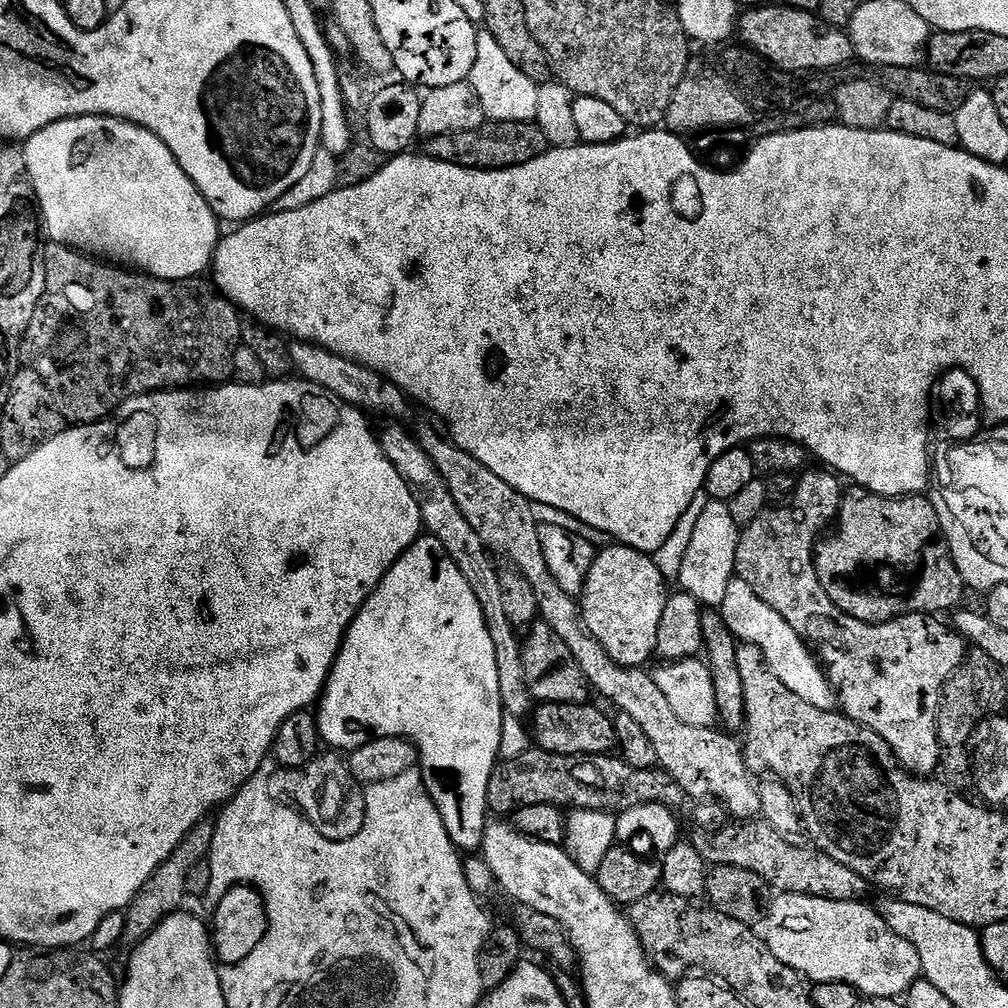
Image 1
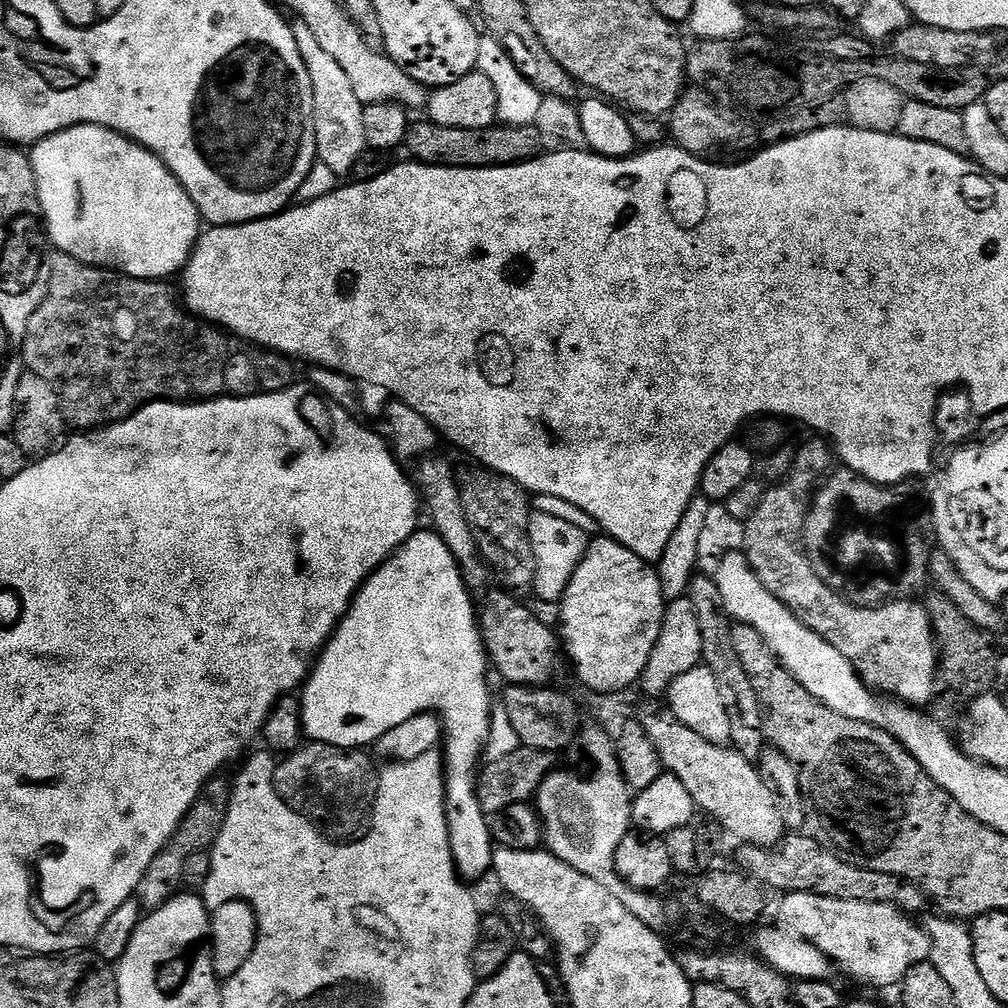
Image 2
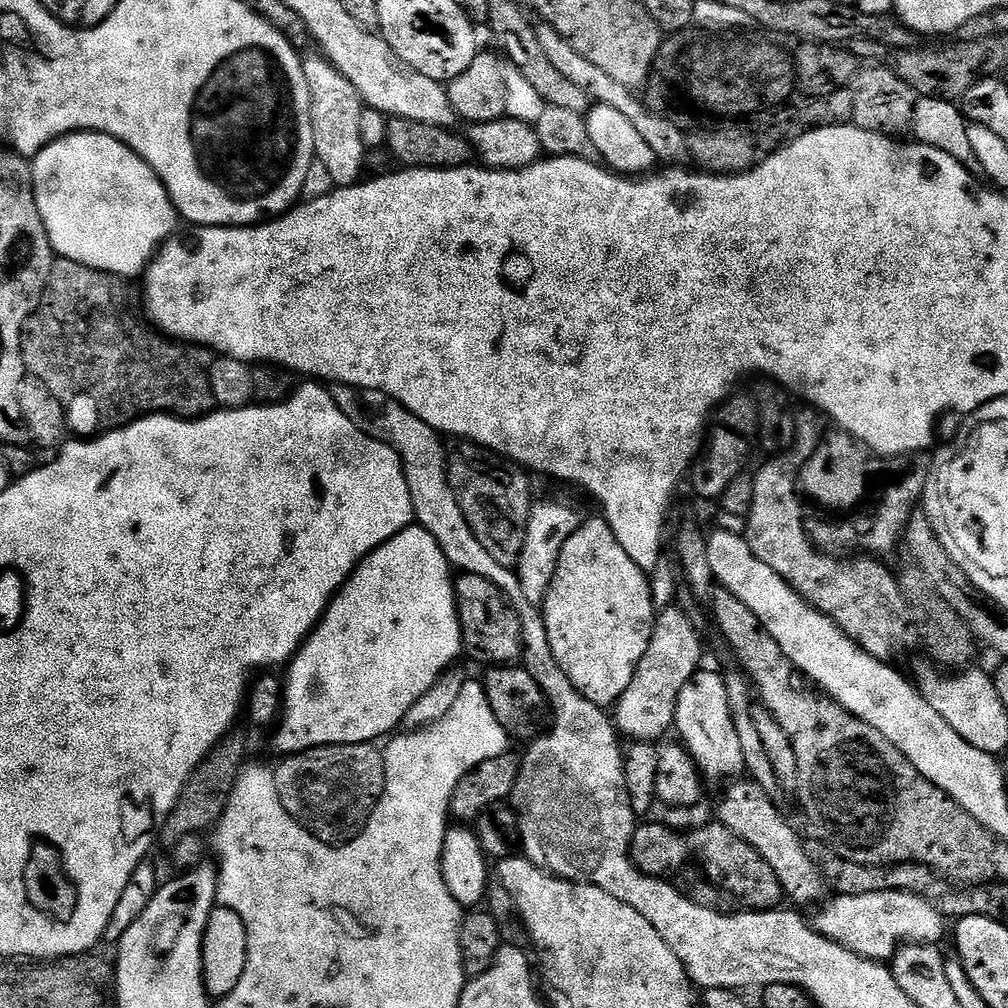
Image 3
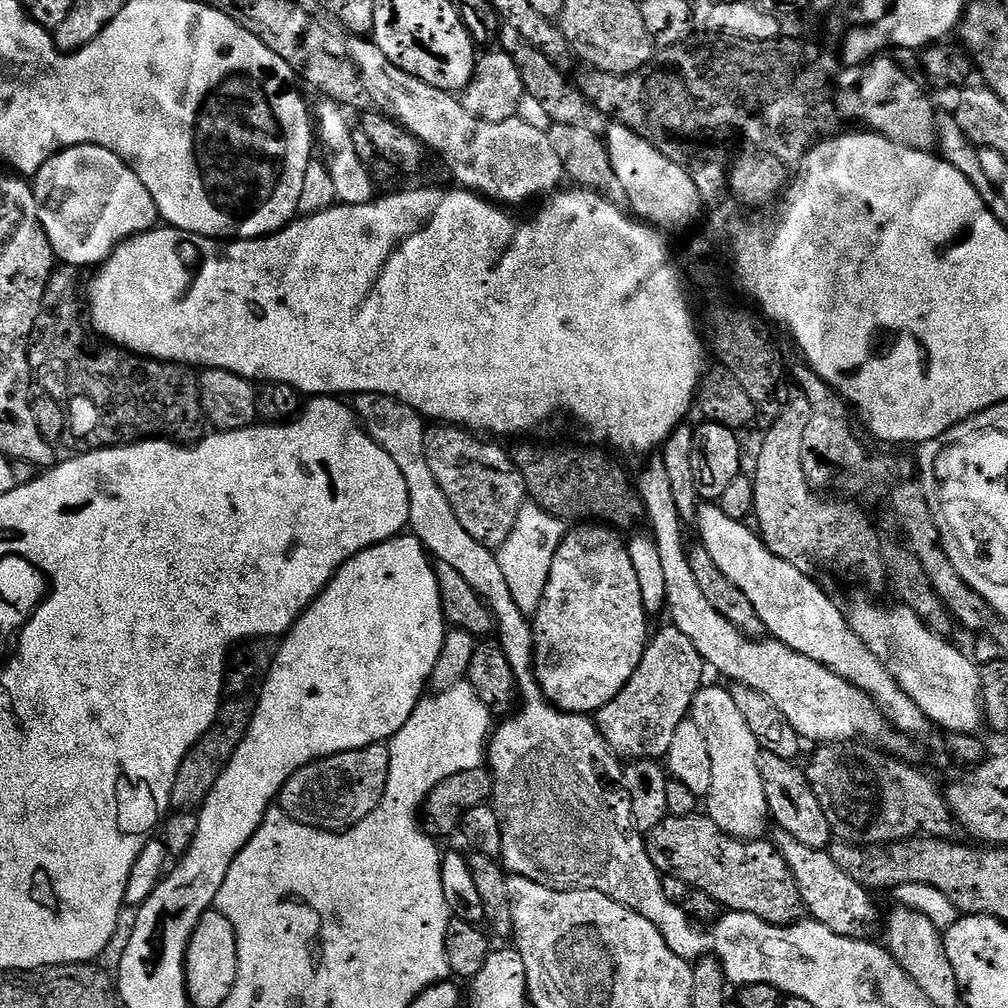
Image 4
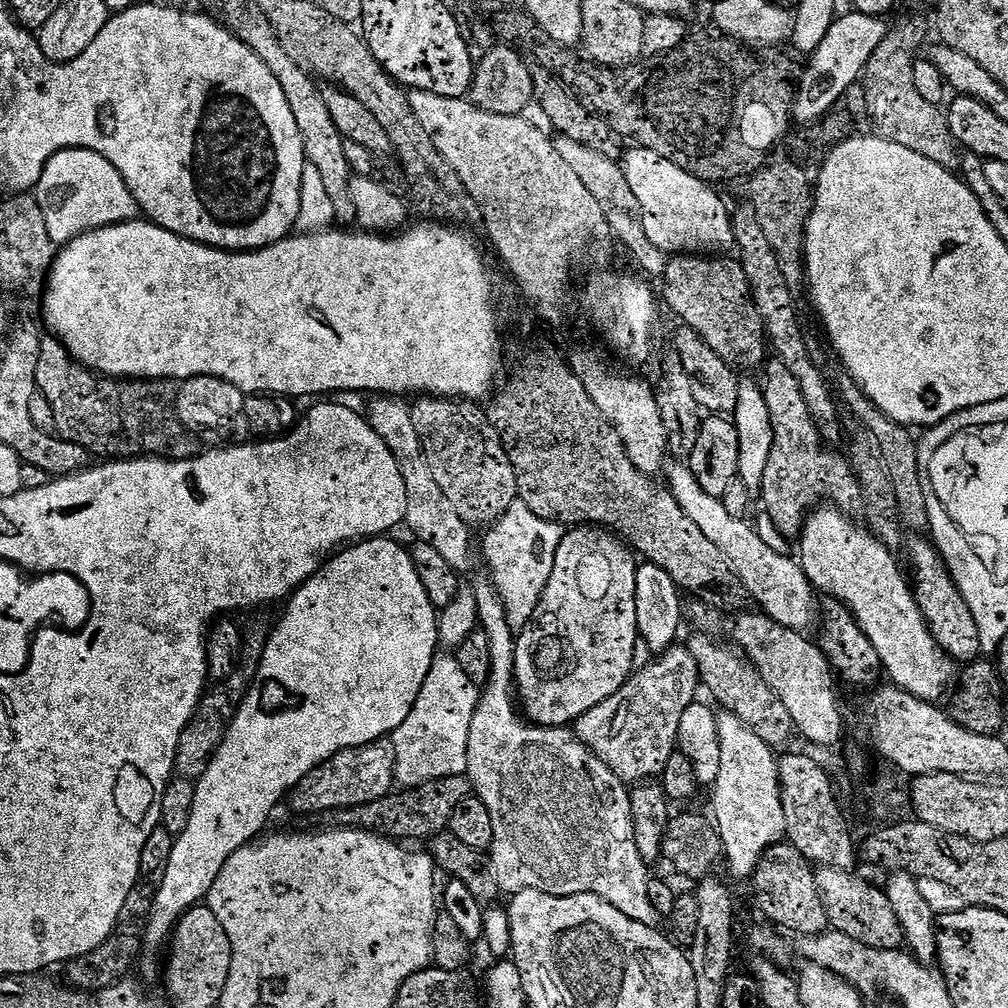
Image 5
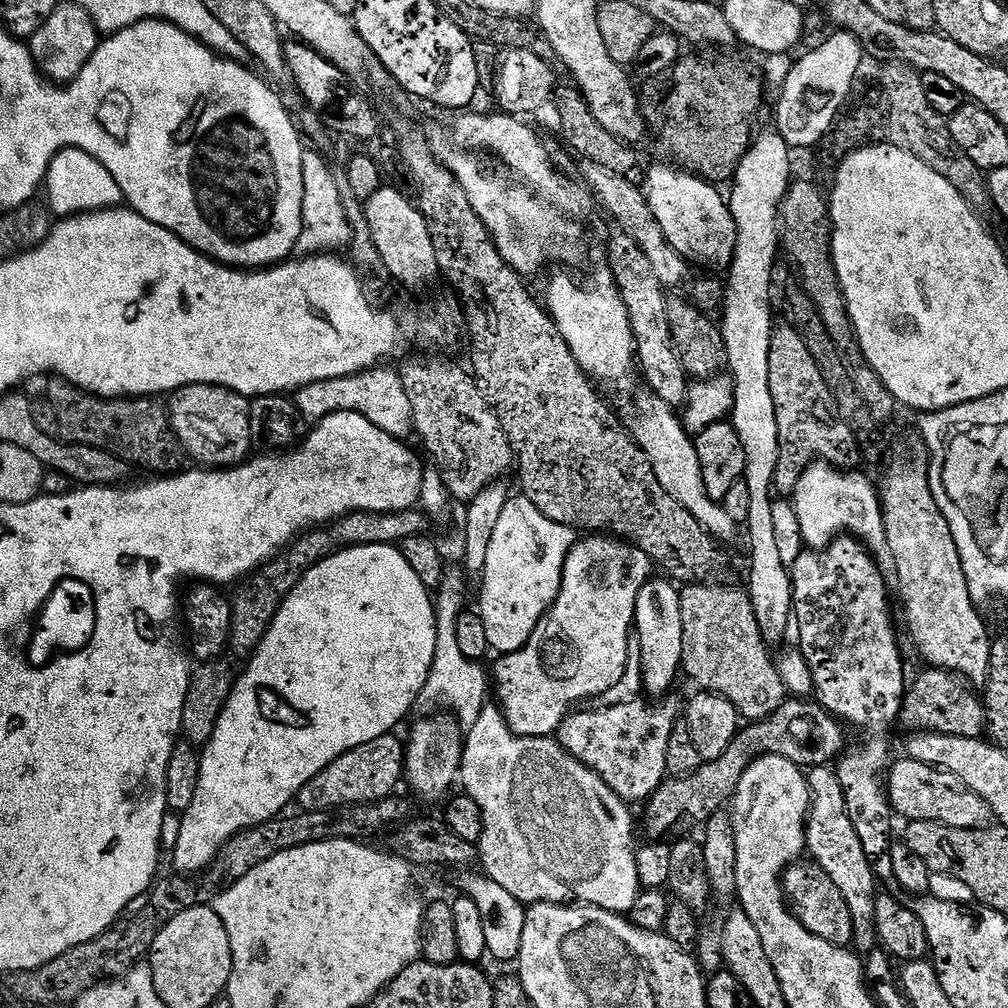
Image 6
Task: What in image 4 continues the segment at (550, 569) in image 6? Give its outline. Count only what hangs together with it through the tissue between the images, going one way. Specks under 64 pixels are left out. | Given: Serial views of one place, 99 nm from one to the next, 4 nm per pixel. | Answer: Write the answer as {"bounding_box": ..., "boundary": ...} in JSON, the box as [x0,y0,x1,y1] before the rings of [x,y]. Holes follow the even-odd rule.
{"bounding_box":[496,502,565,617],"boundary":[[[525,502],[514,530],[510,530],[510,538],[506,538],[506,542],[496,552],[502,574],[506,574],[506,583],[514,593],[514,602],[518,602],[518,610],[522,610],[524,616],[535,617],[544,600],[550,566],[554,566],[554,554],[558,554],[558,546],[564,541],[565,531],[565,521],[552,516],[534,503]]]}

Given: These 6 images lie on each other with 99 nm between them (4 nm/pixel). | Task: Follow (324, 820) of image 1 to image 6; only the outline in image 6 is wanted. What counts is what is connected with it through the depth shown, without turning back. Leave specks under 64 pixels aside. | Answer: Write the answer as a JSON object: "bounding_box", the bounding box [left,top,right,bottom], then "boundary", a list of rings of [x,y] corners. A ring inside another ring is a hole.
{"bounding_box":[298,734,406,812],"boundary":[[[389,734],[382,738],[374,738],[374,742],[366,742],[366,746],[358,746],[354,750],[342,754],[342,758],[330,762],[330,766],[326,766],[326,770],[322,770],[322,774],[310,778],[310,782],[306,782],[306,786],[302,786],[298,797],[299,807],[305,812],[330,812],[348,808],[351,804],[372,804],[375,800],[384,800],[387,796],[393,795],[399,789],[396,787],[402,784],[402,777],[405,775],[406,744],[403,739],[400,741],[398,737],[399,735]]]}

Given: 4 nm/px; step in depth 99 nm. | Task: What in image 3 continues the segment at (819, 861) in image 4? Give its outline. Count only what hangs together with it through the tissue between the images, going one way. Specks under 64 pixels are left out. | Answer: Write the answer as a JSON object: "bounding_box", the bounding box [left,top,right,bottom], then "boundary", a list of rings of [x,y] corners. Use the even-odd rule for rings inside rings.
{"bounding_box":[719,778,825,905],"boundary":[[[744,778],[729,783],[725,788],[728,789],[720,800],[719,823],[734,830],[738,838],[745,840],[768,863],[770,870],[774,870],[778,882],[784,887],[784,895],[789,901],[792,899],[796,904],[819,905],[825,899],[824,874],[810,858],[805,841],[800,841],[791,822],[776,809],[773,797]]]}

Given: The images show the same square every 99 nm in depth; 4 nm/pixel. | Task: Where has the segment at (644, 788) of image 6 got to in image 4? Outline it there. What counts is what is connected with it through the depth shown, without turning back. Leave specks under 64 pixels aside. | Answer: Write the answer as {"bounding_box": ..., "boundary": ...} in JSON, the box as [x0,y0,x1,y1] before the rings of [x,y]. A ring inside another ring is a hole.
{"bounding_box":[595,626,706,762],"boundary":[[[665,626],[657,636],[655,633],[645,646],[634,674],[630,674],[630,682],[626,682],[624,689],[595,713],[596,728],[600,731],[600,737],[607,742],[608,749],[628,762],[667,757],[674,733],[682,721],[689,719],[694,698],[705,683],[704,672],[706,673],[706,665],[703,658],[698,654],[698,650],[694,650],[694,642],[690,642],[690,638],[682,634],[682,630]]]}

